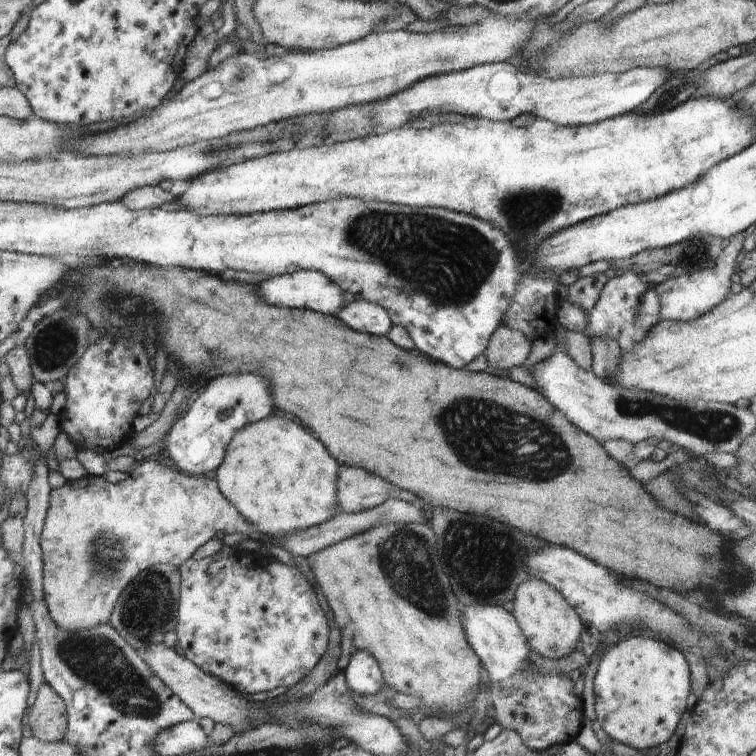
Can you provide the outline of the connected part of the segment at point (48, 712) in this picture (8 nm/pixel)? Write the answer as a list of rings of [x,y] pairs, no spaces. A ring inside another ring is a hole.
[[[47,681],[40,683],[29,719],[28,725],[34,737],[42,742],[58,743],[68,735],[69,710],[66,700]]]

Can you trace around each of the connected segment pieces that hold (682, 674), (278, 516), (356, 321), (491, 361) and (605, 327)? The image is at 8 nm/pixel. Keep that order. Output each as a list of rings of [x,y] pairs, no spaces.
[[[650,635],[628,636],[619,644],[610,646],[600,660],[594,678],[595,714],[600,726],[611,739],[646,752],[648,748],[660,746],[676,732],[686,710],[690,688],[690,668],[678,650],[672,650],[670,644],[657,641]]]
[[[270,416],[259,422],[247,423],[228,444],[223,462],[216,470],[218,488],[224,497],[258,530],[258,536],[271,540],[288,538],[318,524],[328,522],[340,513],[339,472],[342,466],[326,452],[324,444],[314,438],[304,426],[282,418]]]
[[[365,299],[347,302],[337,317],[350,328],[368,335],[388,335],[393,326],[391,317],[382,305]]]
[[[501,325],[499,331],[492,336],[491,345],[484,356],[488,360],[488,366],[506,372],[514,366],[523,367],[531,349],[531,338]]]
[[[634,270],[620,272],[612,280],[608,280],[594,308],[588,311],[588,328],[591,328],[590,338],[610,338],[618,340],[620,322],[638,314],[642,294],[648,288],[648,282],[640,278]]]

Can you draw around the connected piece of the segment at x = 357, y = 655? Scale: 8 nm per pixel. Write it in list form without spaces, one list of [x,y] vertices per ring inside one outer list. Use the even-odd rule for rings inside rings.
[[[367,651],[353,652],[343,674],[351,693],[356,696],[372,696],[384,686],[383,670]]]

